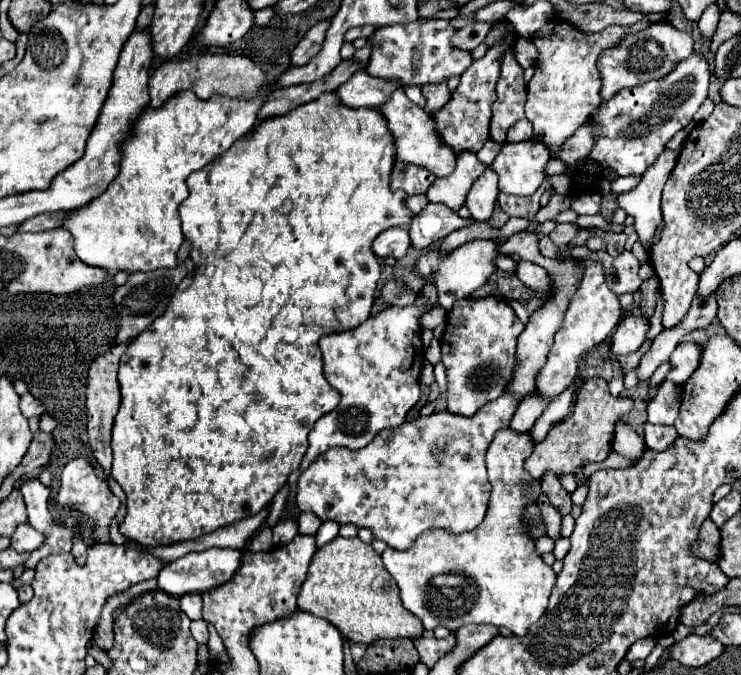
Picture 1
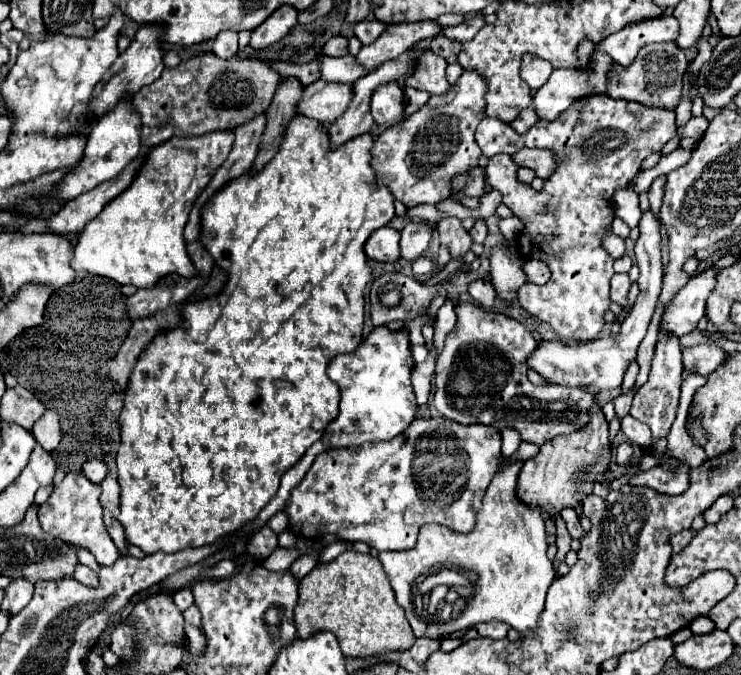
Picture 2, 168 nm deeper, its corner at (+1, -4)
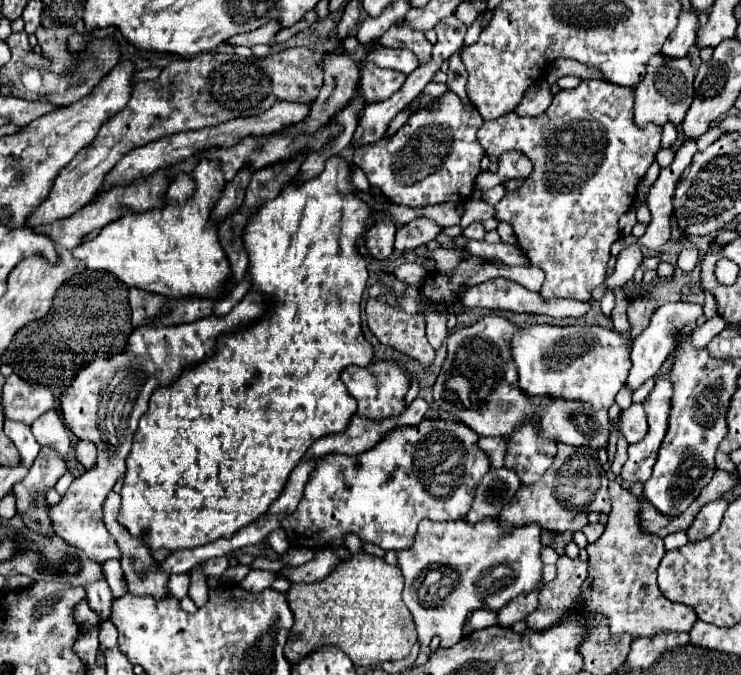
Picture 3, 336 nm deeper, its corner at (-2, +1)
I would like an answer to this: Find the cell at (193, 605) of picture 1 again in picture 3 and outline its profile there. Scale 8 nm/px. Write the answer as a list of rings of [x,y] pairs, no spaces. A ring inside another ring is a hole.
[[[172,574],[168,586],[170,586],[170,594],[172,594],[176,600],[182,600],[184,596],[188,596],[190,576],[186,576],[186,574]]]

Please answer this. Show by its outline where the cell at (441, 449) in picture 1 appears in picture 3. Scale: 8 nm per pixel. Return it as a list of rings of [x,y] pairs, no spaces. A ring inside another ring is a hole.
[[[422,420],[416,426],[396,426],[386,432],[374,448],[362,454],[326,454],[318,458],[298,508],[292,516],[282,520],[290,546],[312,550],[326,548],[342,544],[344,534],[352,532],[360,536],[362,542],[372,542],[384,550],[404,550],[414,544],[420,520],[450,522],[466,518],[480,480],[492,468],[488,454],[478,446],[478,438],[480,436],[474,430],[456,420]]]

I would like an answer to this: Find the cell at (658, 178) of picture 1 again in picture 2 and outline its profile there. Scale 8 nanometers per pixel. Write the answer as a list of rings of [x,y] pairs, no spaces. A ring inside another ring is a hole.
[[[651,211],[643,213],[639,229],[641,229],[641,235],[635,245],[635,255],[637,255],[637,265],[641,269],[641,275],[637,281],[641,287],[641,293],[639,293],[633,309],[629,311],[629,315],[623,319],[619,333],[617,335],[601,335],[599,339],[593,339],[587,343],[575,343],[575,345],[567,345],[557,339],[555,341],[541,341],[535,347],[533,355],[527,357],[527,365],[529,365],[529,369],[537,371],[547,383],[565,385],[565,387],[583,387],[589,393],[617,389],[621,385],[623,375],[625,375],[627,367],[635,361],[637,347],[643,341],[647,327],[651,323],[655,303],[661,293],[661,277],[663,277],[663,271],[661,271],[661,233],[659,233],[657,217],[651,215]]]

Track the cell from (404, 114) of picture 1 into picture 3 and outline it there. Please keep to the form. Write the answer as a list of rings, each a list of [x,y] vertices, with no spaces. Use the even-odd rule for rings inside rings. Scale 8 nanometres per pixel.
[[[366,66],[360,70],[360,92],[368,104],[384,102],[400,90],[406,76],[394,70]]]

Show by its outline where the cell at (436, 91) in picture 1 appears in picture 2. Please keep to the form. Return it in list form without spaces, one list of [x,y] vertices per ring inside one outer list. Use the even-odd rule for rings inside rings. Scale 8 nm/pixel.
[[[425,49],[419,55],[419,67],[415,67],[417,71],[405,79],[405,85],[423,89],[431,95],[443,95],[449,89],[449,83],[445,79],[445,67],[447,67],[447,61],[443,57]]]

